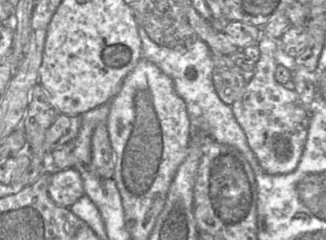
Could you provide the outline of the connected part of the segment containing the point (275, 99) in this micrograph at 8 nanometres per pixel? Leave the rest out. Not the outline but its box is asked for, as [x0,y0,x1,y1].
[231,33,310,175]

